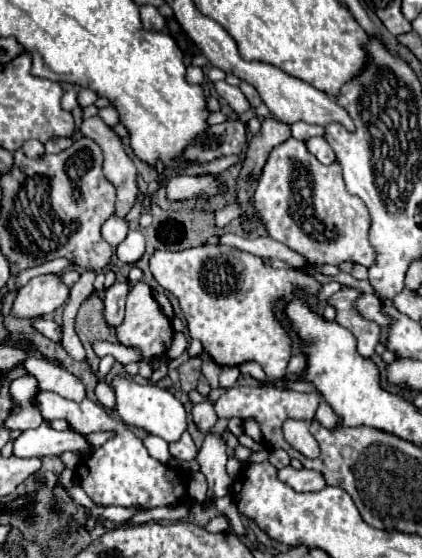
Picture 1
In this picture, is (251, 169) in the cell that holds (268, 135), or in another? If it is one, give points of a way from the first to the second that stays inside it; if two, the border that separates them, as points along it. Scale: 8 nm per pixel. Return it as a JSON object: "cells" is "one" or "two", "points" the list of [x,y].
{"cells":"one","points":[[258,153]]}

